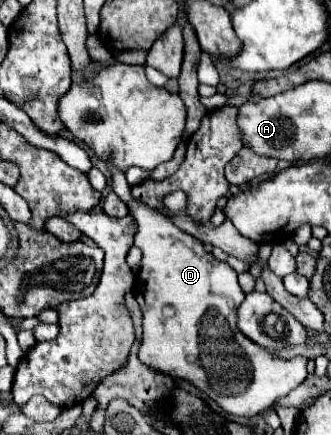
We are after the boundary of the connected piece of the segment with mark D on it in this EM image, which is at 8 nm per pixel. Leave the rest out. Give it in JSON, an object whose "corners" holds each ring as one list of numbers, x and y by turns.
{"corners":[[108,159,104,165,112,175,114,193,128,205,130,215,138,225,138,233,134,235,134,245,140,247,144,255,142,269,136,275,136,281,132,287,132,293,144,313,144,321,142,321,144,333,142,333,142,345,138,351,140,361,166,375,188,379,200,391,204,391,210,399,214,399,224,411,238,417,254,417,264,409,272,407,276,399,296,389,308,377,306,365,310,357,298,355,288,361,274,359,268,355,266,349,242,337,242,333,238,333,238,327,236,327,236,309,246,295,238,285,236,271,228,263,216,261,212,253,206,253,200,241,194,241,194,237,190,237,188,233,182,233,182,229,178,229,166,215,134,199,130,195,132,187,128,185,124,173,112,163,112,159]]}

